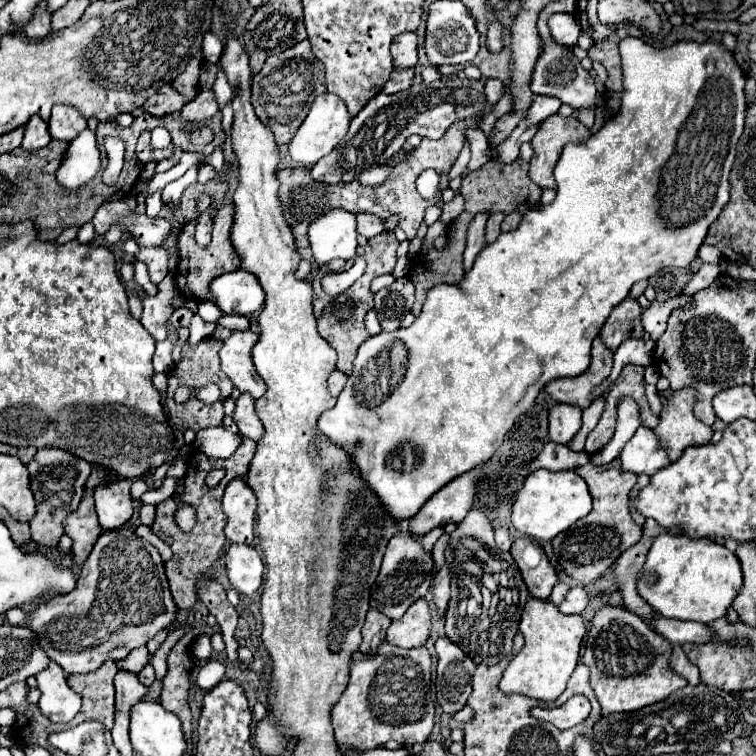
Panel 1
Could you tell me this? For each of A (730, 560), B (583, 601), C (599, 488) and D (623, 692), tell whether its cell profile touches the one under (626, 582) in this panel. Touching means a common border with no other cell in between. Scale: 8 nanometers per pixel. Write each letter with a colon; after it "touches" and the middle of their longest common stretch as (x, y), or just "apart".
A: touches (638, 575)
B: apart
C: touches (631, 546)
D: touches (637, 615)

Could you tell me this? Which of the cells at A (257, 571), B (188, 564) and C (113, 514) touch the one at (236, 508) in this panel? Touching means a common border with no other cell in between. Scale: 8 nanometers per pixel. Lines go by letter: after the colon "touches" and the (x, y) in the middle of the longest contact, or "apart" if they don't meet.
A: touches (240, 544)
B: touches (224, 511)
C: apart

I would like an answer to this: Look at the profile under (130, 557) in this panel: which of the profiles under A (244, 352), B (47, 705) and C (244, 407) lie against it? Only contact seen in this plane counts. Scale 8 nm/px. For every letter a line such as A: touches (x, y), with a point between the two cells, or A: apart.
A: apart
B: touches (60, 666)
C: apart

